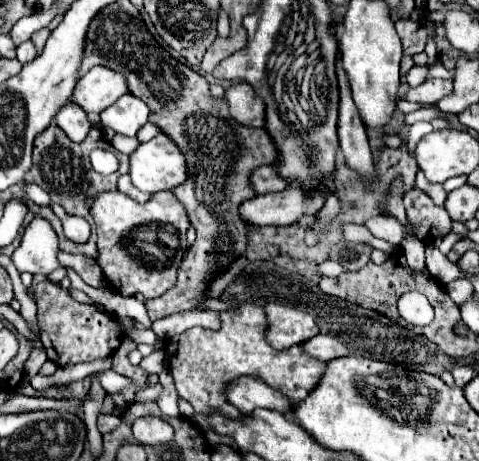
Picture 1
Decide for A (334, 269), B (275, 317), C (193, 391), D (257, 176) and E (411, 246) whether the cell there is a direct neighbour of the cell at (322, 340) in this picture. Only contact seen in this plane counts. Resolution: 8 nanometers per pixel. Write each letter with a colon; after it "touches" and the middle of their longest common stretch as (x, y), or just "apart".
A: apart
B: touches (309, 339)
C: touches (311, 355)
D: apart
E: apart

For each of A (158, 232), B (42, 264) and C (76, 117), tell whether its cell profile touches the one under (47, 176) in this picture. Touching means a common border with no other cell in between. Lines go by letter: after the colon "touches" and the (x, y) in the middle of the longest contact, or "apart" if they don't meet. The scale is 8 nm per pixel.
A: touches (93, 217)
B: touches (56, 233)
C: touches (67, 135)

